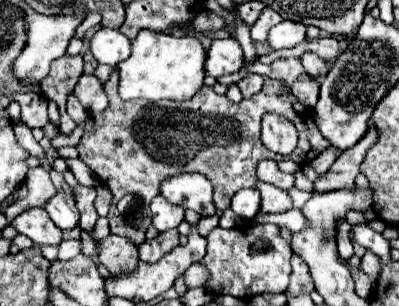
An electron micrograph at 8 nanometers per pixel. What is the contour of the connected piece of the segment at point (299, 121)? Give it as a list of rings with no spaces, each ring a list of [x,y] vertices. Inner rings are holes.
[[[114,69],[110,79],[104,83],[104,91],[110,99],[110,105],[102,113],[88,115],[86,125],[84,125],[84,135],[78,143],[78,153],[80,153],[80,159],[98,175],[100,183],[106,185],[112,193],[110,213],[108,213],[110,233],[130,239],[136,247],[140,243],[144,243],[144,239],[146,239],[146,231],[152,225],[150,201],[152,201],[152,197],[156,197],[160,193],[160,181],[164,181],[166,177],[172,177],[178,173],[188,173],[188,171],[206,175],[214,185],[214,205],[216,205],[216,209],[224,211],[230,207],[230,201],[238,189],[254,187],[256,165],[262,159],[280,161],[280,157],[276,153],[268,151],[260,141],[260,121],[262,121],[264,113],[280,113],[296,125],[296,129],[300,133],[300,141],[298,141],[298,147],[290,155],[290,159],[294,159],[296,163],[304,163],[306,159],[310,161],[320,151],[330,147],[330,141],[326,141],[322,137],[322,133],[314,121],[314,111],[310,107],[302,105],[292,95],[286,81],[264,79],[262,91],[250,99],[244,99],[238,105],[228,101],[226,95],[216,95],[214,89],[206,87],[206,85],[200,89],[200,93],[196,93],[188,101],[156,101],[156,103],[144,101],[144,99],[122,101],[118,95],[118,69]]]

